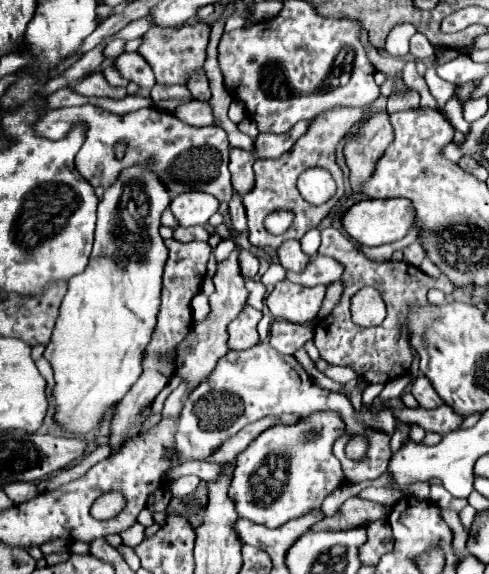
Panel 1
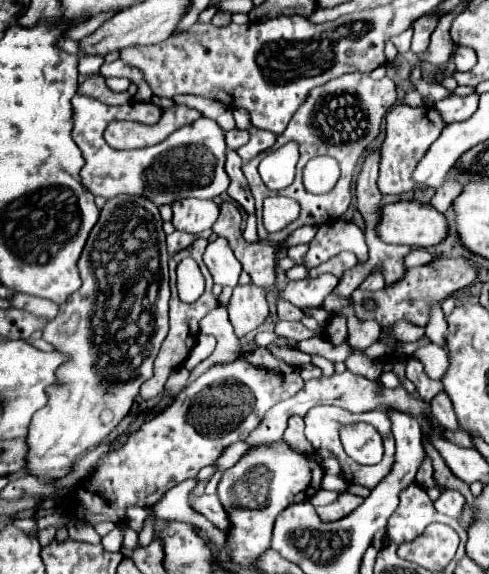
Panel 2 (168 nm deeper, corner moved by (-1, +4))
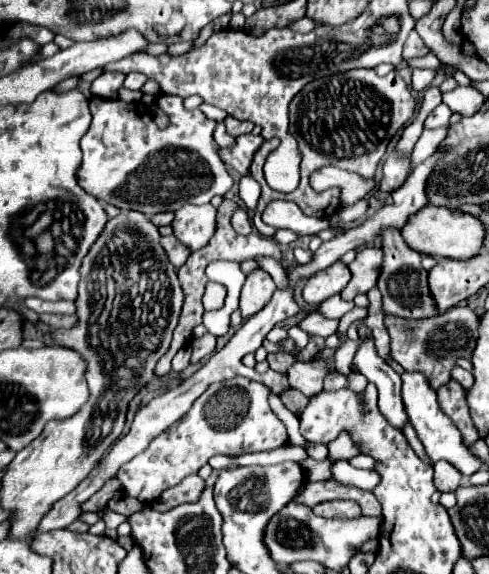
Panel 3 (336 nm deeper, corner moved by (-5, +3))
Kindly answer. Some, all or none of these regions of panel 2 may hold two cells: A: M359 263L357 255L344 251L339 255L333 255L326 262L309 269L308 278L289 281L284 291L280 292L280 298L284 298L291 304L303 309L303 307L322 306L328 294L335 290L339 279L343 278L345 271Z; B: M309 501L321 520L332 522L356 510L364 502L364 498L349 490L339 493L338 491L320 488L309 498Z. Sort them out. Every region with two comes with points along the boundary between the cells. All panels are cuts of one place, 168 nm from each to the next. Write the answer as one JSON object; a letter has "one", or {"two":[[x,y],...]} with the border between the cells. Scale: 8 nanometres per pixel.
{"A":{"two":[[309,277],[330,272],[339,278]]},"B":{"two":[[340,493],[330,503],[319,505],[315,508]]}}

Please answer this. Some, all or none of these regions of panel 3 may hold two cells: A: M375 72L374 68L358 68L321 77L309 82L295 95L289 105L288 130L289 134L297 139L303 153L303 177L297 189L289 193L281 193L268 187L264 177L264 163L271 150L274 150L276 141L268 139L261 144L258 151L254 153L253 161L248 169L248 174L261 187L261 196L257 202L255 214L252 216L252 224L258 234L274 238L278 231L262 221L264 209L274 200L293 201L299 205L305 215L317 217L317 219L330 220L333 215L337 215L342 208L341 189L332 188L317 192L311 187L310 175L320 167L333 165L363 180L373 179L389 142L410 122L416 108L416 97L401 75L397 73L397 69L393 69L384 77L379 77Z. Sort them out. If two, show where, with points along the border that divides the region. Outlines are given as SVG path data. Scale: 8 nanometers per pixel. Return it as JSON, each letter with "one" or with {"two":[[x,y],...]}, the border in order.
{"A":"one"}

